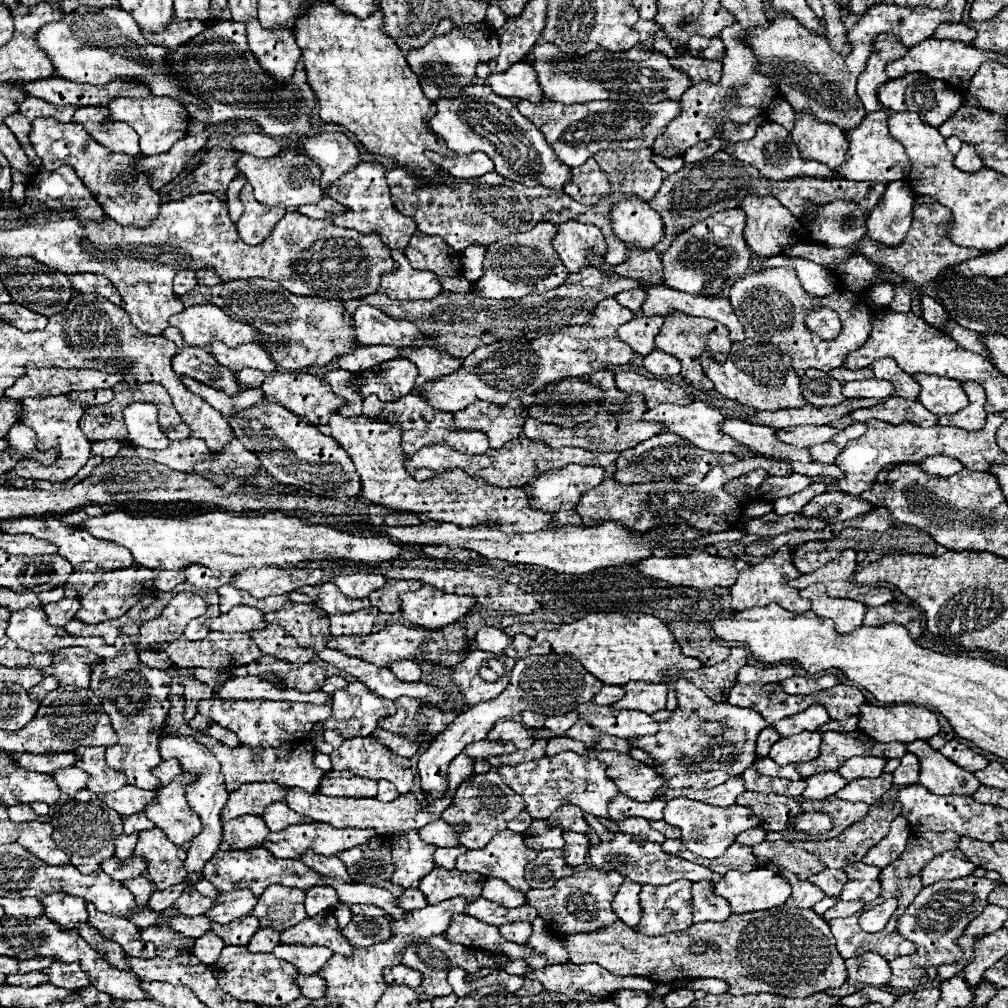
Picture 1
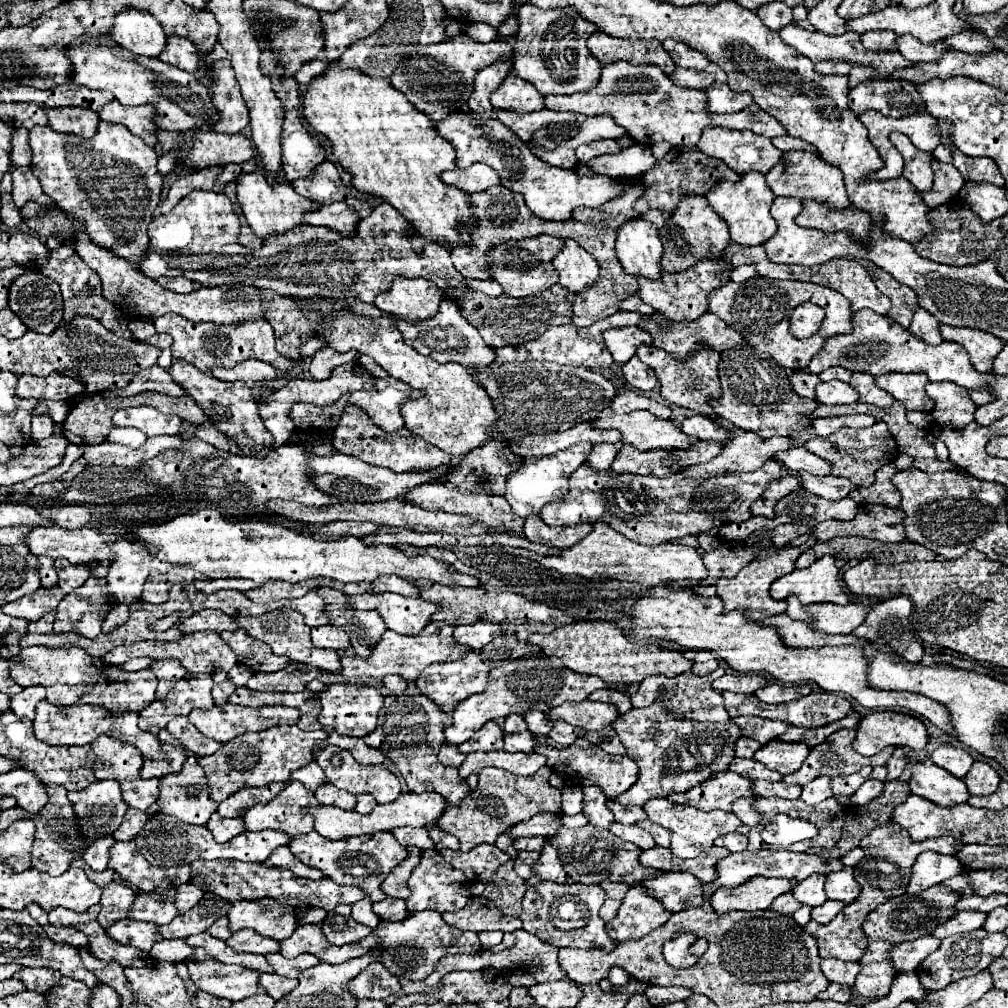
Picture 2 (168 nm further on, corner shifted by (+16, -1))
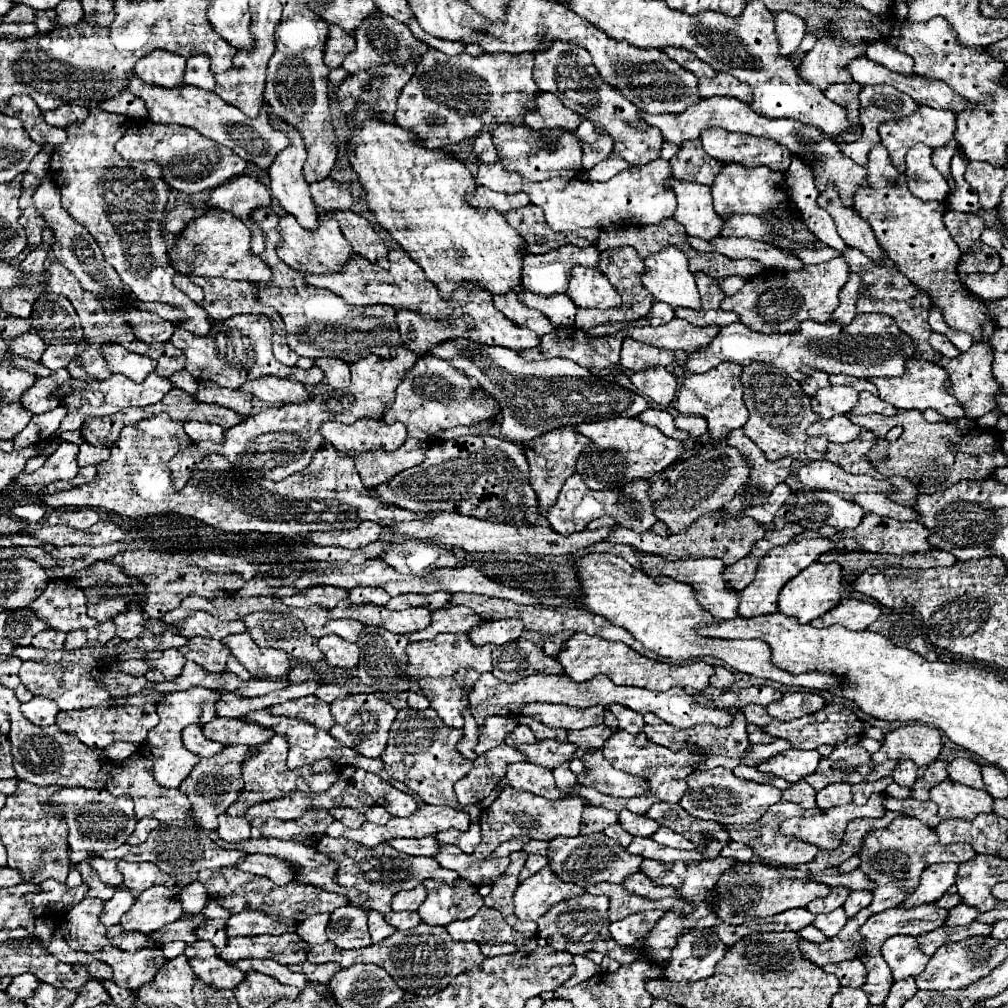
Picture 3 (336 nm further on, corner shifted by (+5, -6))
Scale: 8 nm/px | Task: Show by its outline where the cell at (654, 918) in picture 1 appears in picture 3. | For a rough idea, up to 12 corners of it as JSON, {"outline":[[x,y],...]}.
{"outline":[[641,911],[609,925],[617,945],[635,943],[665,915]]}

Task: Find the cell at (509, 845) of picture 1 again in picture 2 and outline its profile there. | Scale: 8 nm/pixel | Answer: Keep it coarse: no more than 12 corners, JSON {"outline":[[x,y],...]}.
{"outline":[[496,844],[440,854],[470,880],[490,882],[512,860]]}

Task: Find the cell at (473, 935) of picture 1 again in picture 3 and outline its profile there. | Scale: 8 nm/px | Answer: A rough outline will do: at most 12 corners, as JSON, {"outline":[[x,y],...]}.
{"outline":[[425,923],[363,947],[313,945],[311,963],[373,963],[431,997],[479,965],[477,943]]}

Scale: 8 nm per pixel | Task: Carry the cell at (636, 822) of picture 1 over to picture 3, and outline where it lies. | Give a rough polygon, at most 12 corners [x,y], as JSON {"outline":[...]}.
{"outline":[[635,837],[629,853],[661,863],[705,861],[693,851],[671,849],[649,837]]}

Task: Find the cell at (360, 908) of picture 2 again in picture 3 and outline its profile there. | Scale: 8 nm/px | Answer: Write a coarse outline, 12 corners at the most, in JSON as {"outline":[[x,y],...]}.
{"outline":[[369,911],[369,935],[373,943],[395,933],[381,913]]}

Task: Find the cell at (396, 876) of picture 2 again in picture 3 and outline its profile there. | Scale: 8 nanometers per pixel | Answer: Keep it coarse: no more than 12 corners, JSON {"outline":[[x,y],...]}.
{"outline":[[425,887],[399,891],[393,911],[417,911],[425,901]]}

